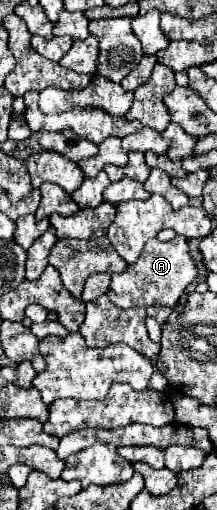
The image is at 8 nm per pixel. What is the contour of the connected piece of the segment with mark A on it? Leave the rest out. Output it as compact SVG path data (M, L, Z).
M181 235L165 243L159 239L149 239L135 265L129 265L123 273L111 275L111 287L107 291L107 297L124 309L151 305L174 307L185 287L197 277L195 265L197 263L189 253L187 239L183 239Z

